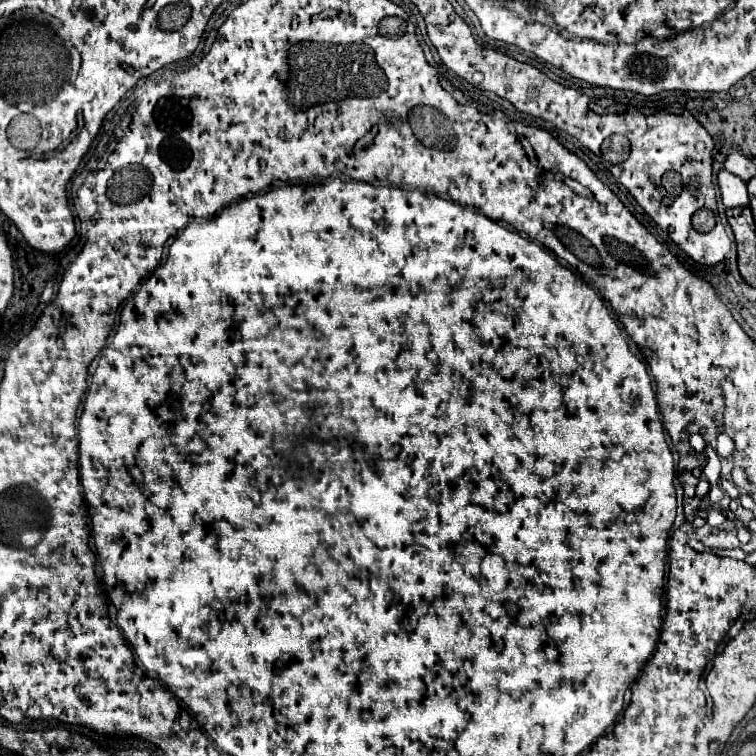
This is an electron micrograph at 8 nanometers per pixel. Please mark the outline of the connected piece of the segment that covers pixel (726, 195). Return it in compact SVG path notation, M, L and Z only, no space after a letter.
M721 171L719 173L719 189L721 189L721 199L723 205L729 207L747 207L749 205L749 195L747 195L747 185L735 177L729 171Z

